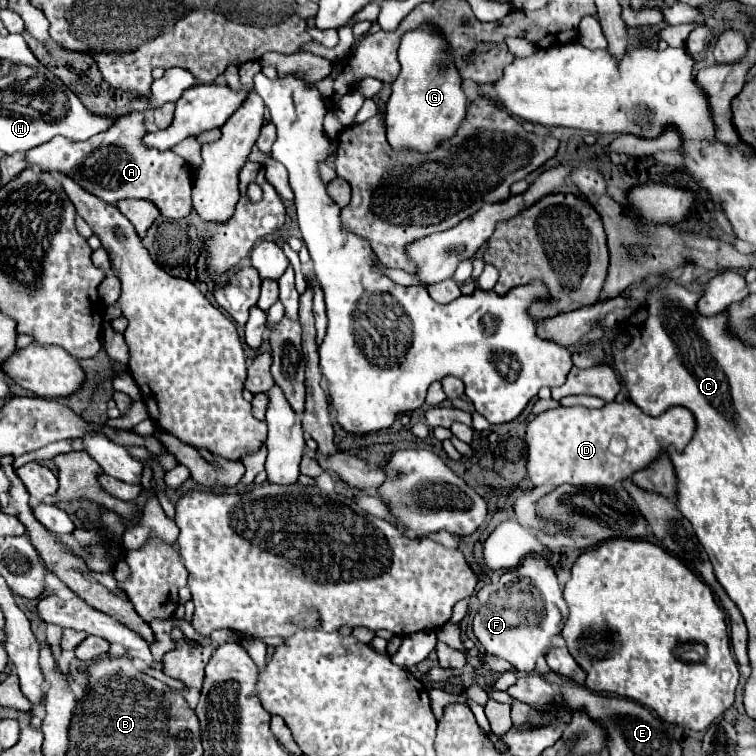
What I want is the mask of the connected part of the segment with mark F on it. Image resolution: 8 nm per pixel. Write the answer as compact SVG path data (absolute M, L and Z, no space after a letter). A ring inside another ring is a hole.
M524 559L524 563L512 571L506 571L498 583L488 583L476 593L480 609L474 615L474 635L484 647L486 655L508 661L516 673L530 673L536 661L552 649L552 637L560 635L568 607L562 599L562 591L554 569L546 559Z

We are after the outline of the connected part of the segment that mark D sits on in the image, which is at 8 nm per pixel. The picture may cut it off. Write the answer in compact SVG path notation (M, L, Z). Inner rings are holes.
M624 401L624 403L606 403L600 409L586 409L586 407L558 407L548 409L540 415L536 415L528 427L526 427L526 445L528 445L528 457L526 457L526 477L534 483L534 487L552 485L558 487L562 483L570 485L618 485L622 479L632 477L634 473L646 469L652 465L662 453L668 451L668 447L674 447L676 451L682 451L690 439L694 437L696 419L690 409L686 407L670 407L658 417L646 415L636 403ZM614 435L614 447L622 447L624 451L616 455L610 447Z

